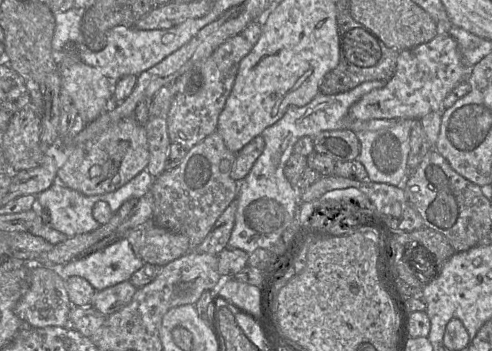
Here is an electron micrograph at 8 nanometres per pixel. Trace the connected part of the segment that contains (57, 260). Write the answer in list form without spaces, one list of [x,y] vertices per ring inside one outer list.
[[[128,200],[124,202],[119,210],[113,213],[108,223],[100,225],[93,232],[75,235],[54,245],[50,251],[39,256],[36,262],[43,266],[60,266],[60,264],[66,264],[76,259],[88,248],[114,233],[128,217],[137,201]]]

